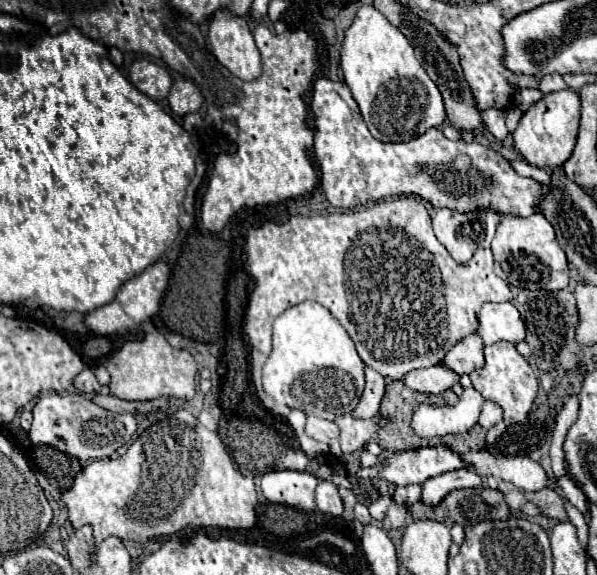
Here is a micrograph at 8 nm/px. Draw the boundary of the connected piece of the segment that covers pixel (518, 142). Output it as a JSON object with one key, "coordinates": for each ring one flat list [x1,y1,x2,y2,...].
{"coordinates":[[569,87,543,95,519,119,519,127,513,131,515,149,523,155,523,159,529,165,545,167,545,169,561,167,571,157,571,151,575,147,575,141,577,141,579,111,581,111,579,93,569,89]]}

